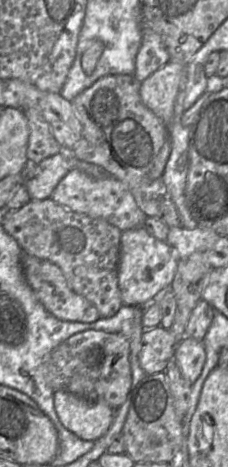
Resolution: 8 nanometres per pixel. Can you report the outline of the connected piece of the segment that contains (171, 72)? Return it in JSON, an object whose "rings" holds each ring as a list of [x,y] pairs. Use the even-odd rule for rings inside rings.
{"rings":[[[168,62],[141,82],[143,103],[168,126],[173,117],[175,102],[185,79],[185,66]]]}

